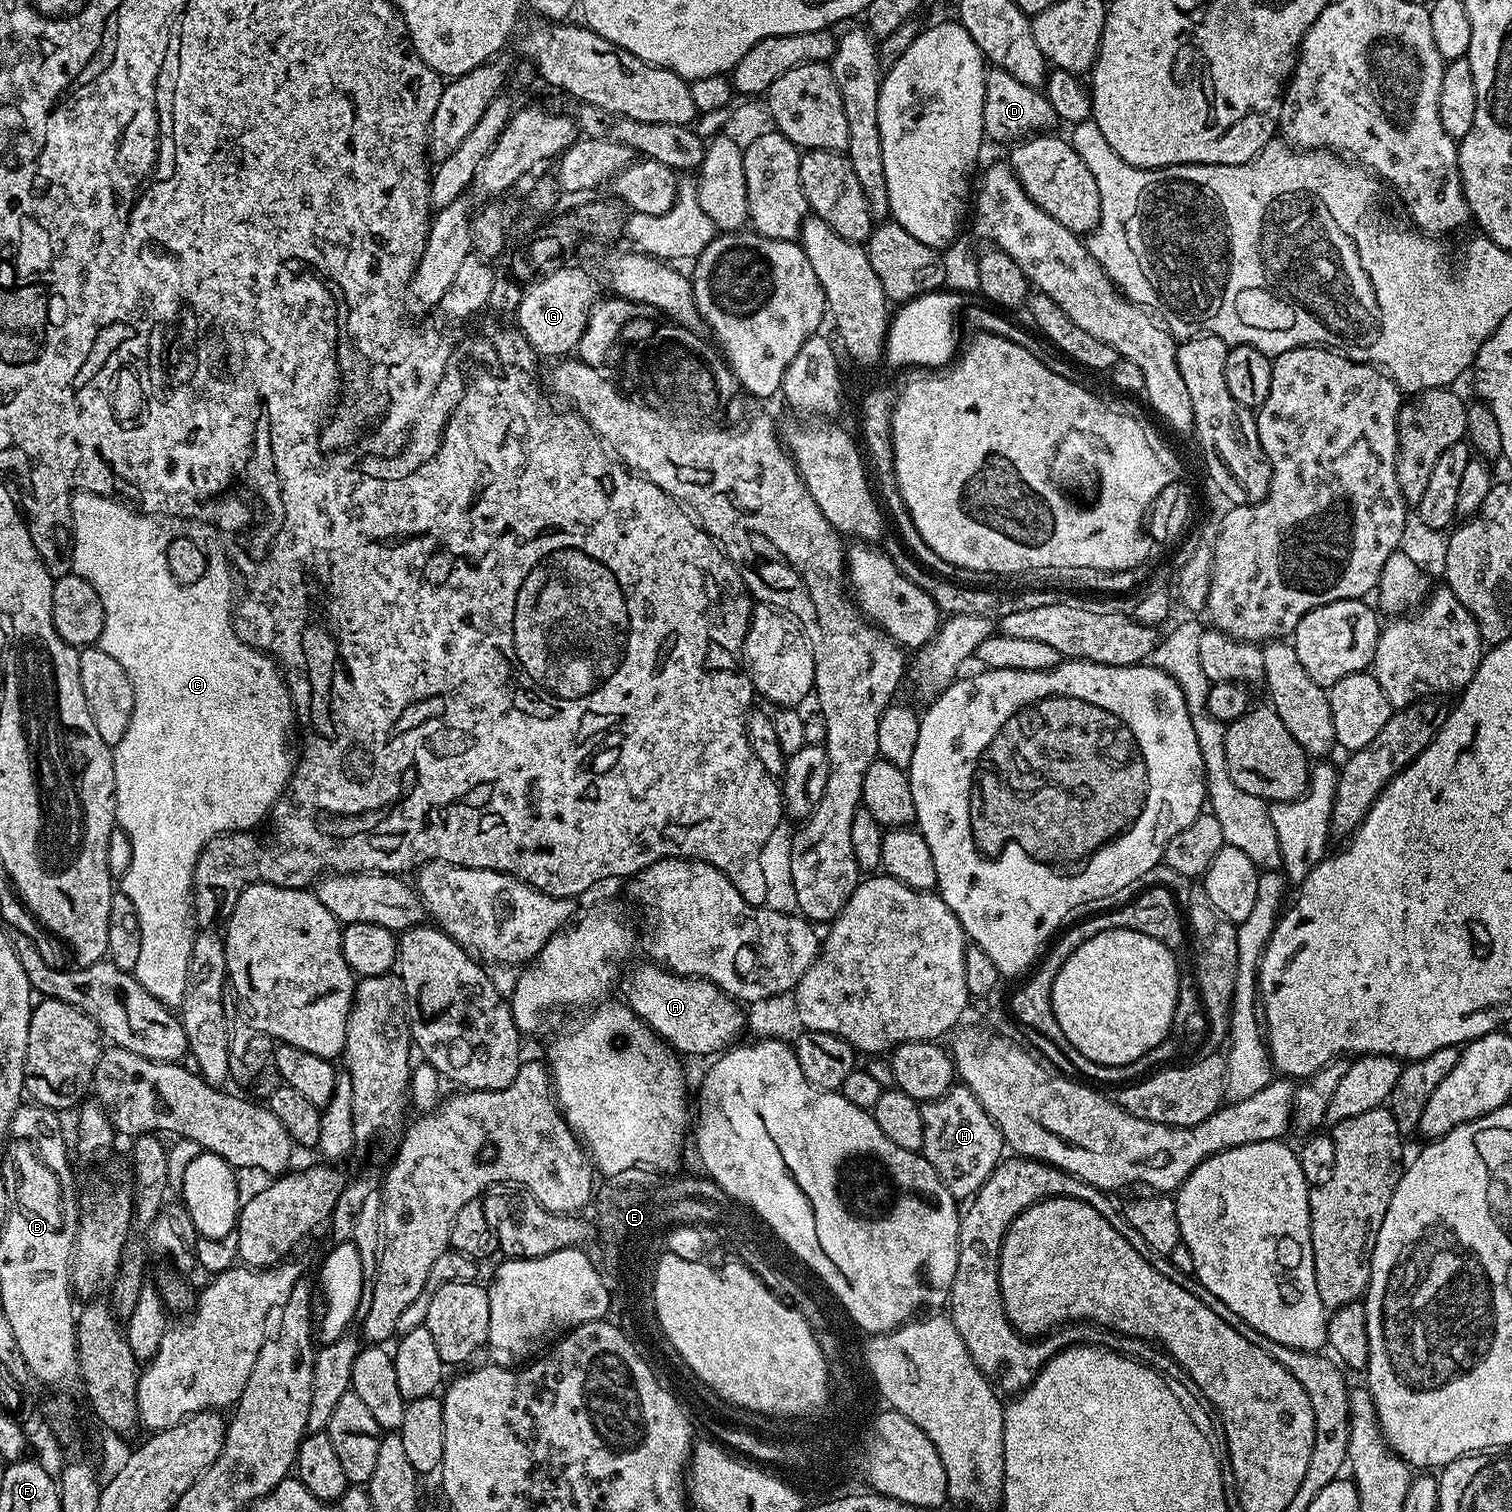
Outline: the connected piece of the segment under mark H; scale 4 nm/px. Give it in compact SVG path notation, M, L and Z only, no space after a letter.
M954 1086L945 1096L937 1100L930 1100L921 1103L922 1110L922 1154L930 1166L934 1166L934 1174L938 1174L940 1184L950 1190L950 1194L958 1202L971 1201L976 1192L990 1178L990 1174L995 1170L1000 1161L1005 1159L1006 1145L1004 1136L998 1130L998 1126L982 1110L982 1102L974 1098L974 1094L969 1088Z

